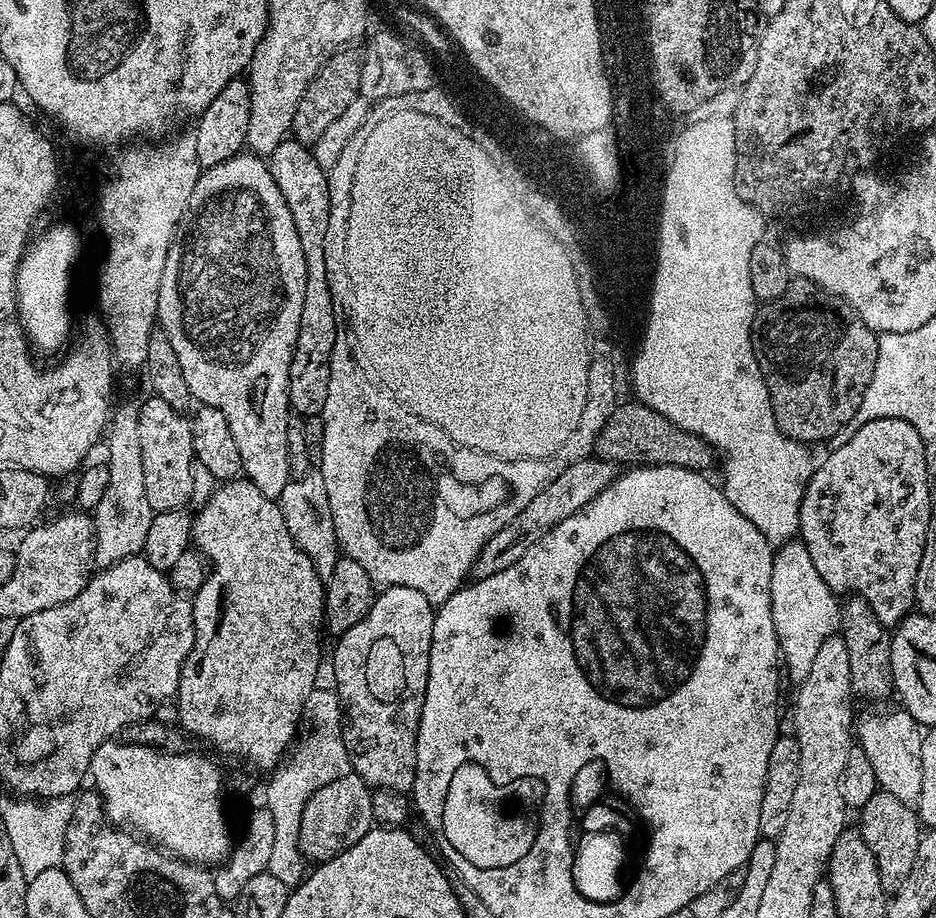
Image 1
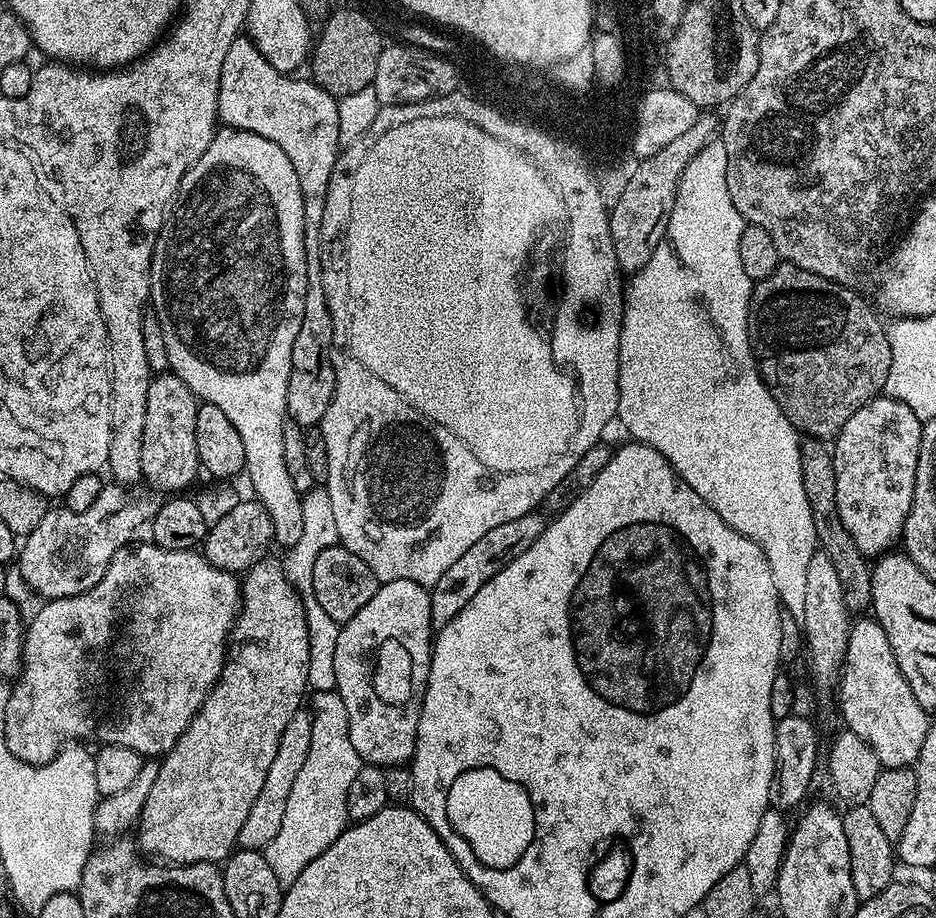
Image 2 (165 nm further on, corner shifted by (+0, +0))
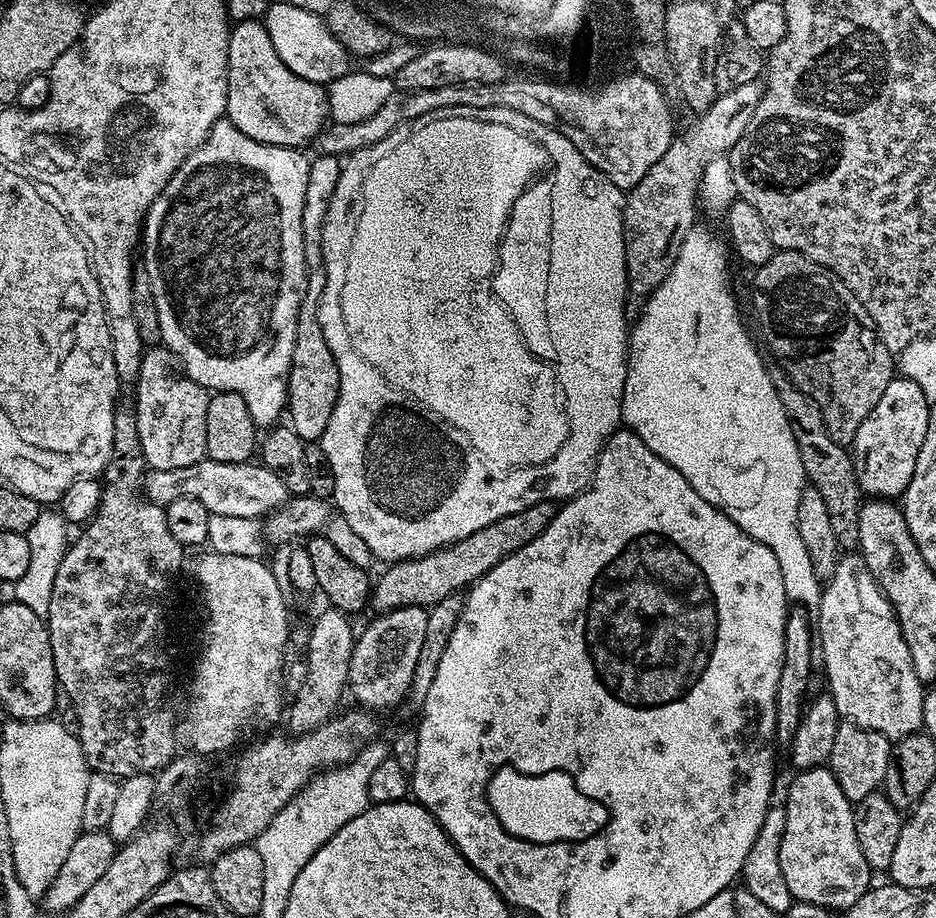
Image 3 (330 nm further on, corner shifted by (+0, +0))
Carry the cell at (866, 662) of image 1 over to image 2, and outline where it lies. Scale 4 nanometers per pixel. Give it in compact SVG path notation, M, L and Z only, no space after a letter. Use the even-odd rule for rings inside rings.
M804 438L800 442L800 461L802 462L802 486L806 486L806 498L810 502L810 510L814 518L816 543L819 551L825 552L834 562L834 570L842 581L842 594L846 598L846 606L853 613L860 612L872 603L872 568L869 561L854 546L854 538L842 526L842 518L838 518L836 495L834 494L834 466L832 450L825 441L815 438Z

